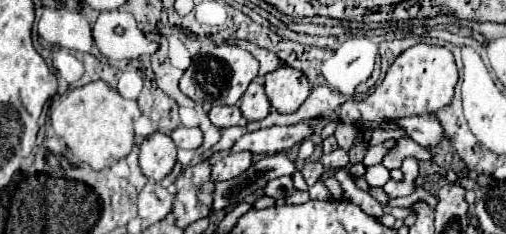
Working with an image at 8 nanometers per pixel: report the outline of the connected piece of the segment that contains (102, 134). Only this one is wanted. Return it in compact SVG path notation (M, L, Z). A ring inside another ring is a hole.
M93 81L73 89L51 113L51 125L55 133L67 143L67 147L81 161L93 169L111 167L115 161L127 157L133 147L133 125L141 117L137 101L125 99L117 89L105 81Z

